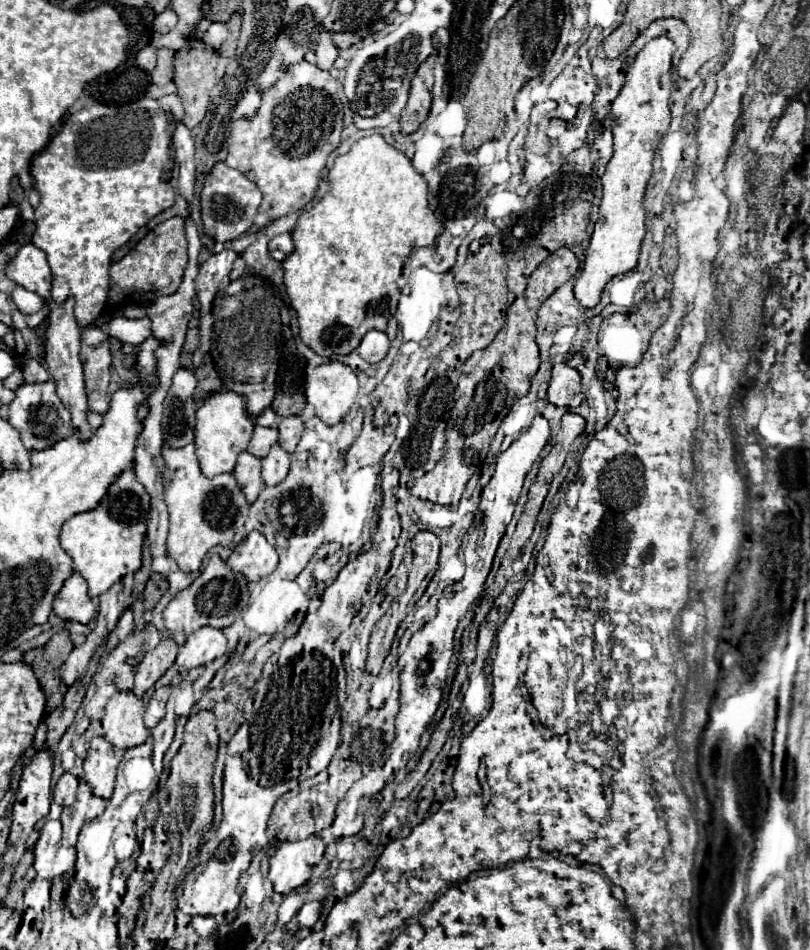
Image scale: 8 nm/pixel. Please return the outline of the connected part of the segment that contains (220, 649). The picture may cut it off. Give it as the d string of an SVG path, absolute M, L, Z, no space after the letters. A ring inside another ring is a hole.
M202 627L188 637L186 645L178 651L176 663L192 669L212 663L216 657L224 655L224 651L226 651L224 633L214 627Z

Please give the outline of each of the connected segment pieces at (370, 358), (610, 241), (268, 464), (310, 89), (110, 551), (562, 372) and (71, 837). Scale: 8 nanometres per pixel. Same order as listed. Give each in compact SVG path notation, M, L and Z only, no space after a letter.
M368 331L358 347L358 353L368 361L368 363L378 363L386 357L390 349L390 339L384 331Z
M668 37L652 39L634 59L626 73L624 87L612 103L614 117L614 155L602 175L602 201L600 201L600 217L594 225L594 233L590 245L586 249L584 269L576 279L574 295L578 303L586 309L598 305L600 295L606 283L620 275L628 273L636 267L640 243L644 239L644 193L646 183L652 175L652 159L660 137L670 125L670 107L668 97L672 89L672 55L674 43Z
M274 445L270 453L262 459L262 479L266 485L280 483L290 469L290 453L286 449L280 449L280 445Z
M308 61L286 65L284 77L260 91L262 105L256 115L232 123L226 163L256 183L262 191L258 211L270 219L296 213L314 199L320 171L326 167L328 155L340 145L344 117L340 89L340 81Z
M128 467L108 487L106 497L92 511L70 517L60 531L60 545L72 557L72 569L80 573L88 583L90 597L106 593L116 581L126 575L134 575L142 567L142 545L150 517L150 495L136 481L136 473Z
M554 365L552 381L548 387L548 401L556 407L574 409L582 403L584 395L580 389L580 373L568 365Z
M80 779L80 789L78 789L76 803L70 805L68 809L64 809L62 817L60 817L60 821L64 825L62 841L66 845L76 845L76 839L78 839L78 833L80 833L82 825L96 819L98 815L102 815L106 805L108 805L108 799L96 797L92 793L92 789L88 787L88 783Z

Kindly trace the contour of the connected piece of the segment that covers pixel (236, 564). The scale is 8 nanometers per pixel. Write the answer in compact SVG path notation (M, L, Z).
M252 531L232 551L226 563L248 581L258 581L258 573L272 573L278 567L278 553L260 531Z

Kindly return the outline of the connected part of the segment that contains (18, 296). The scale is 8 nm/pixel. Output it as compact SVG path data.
M16 285L14 293L12 293L12 301L16 303L16 307L24 313L24 315L30 315L30 313L38 313L42 309L42 301L36 293L24 289L22 285Z

